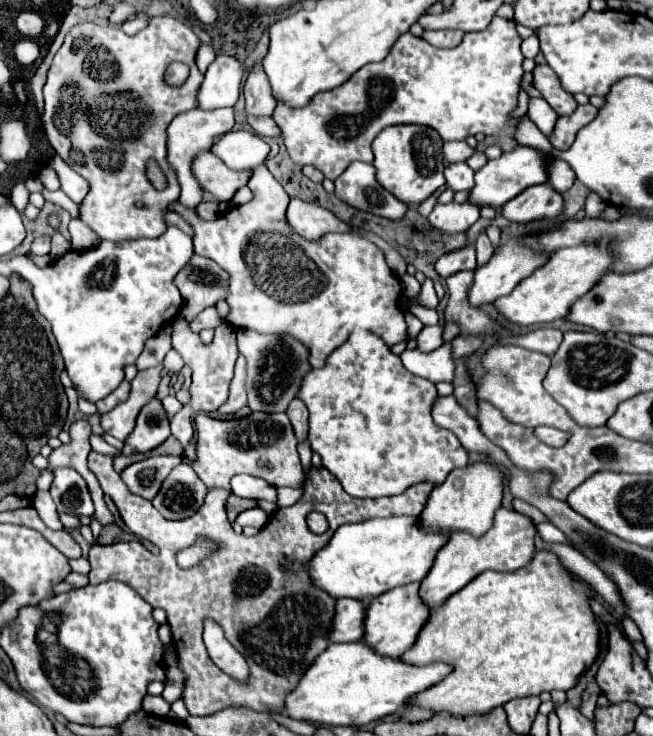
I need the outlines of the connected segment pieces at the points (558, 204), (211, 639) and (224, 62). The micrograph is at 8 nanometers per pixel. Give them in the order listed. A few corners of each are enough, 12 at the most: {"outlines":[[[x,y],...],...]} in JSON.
{"outlines":[[[548,184],[502,206],[510,222],[558,220],[562,196]],[[212,620],[204,644],[216,666],[235,680],[247,680],[244,656]],[[218,56],[198,90],[200,110],[234,106],[242,64]]]}

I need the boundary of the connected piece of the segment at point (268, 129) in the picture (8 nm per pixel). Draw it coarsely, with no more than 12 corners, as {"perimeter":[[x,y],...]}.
{"perimeter":[[248,116],[260,136],[280,136],[274,118]]}

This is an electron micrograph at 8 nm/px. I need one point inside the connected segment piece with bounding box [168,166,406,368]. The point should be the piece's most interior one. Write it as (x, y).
(317, 291)

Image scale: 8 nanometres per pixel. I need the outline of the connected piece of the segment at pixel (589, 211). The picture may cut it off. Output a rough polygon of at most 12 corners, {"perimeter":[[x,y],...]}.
{"perimeter":[[590,192],[586,206],[588,218],[598,218],[606,204]]}

